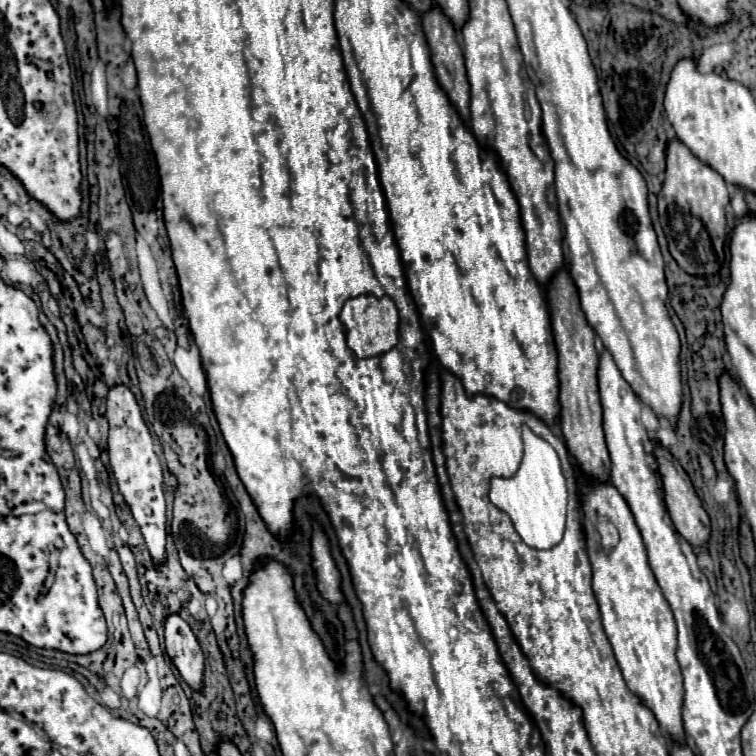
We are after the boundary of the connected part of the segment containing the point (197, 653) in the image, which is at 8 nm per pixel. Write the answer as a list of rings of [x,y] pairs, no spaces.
[[[170,615],[165,621],[164,637],[165,651],[180,671],[182,679],[194,691],[200,691],[204,675],[204,655],[188,623],[178,615]]]

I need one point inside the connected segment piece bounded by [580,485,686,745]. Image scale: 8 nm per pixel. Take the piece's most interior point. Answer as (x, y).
(637, 619)

